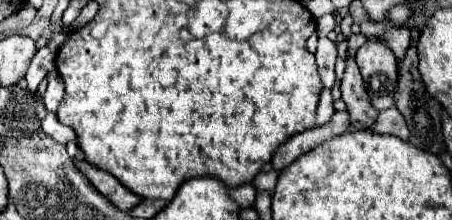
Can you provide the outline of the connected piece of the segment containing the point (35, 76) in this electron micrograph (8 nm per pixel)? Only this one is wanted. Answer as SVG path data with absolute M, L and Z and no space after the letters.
M42 46L38 48L30 68L28 68L28 74L26 74L26 82L28 82L28 90L30 92L36 92L40 80L50 72L54 70L54 58L56 58L56 52L50 50L48 46Z

